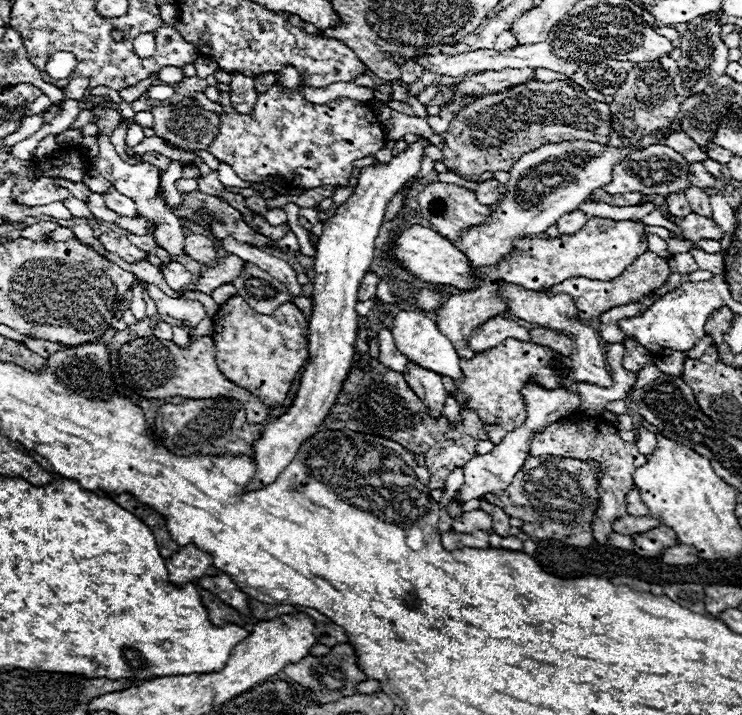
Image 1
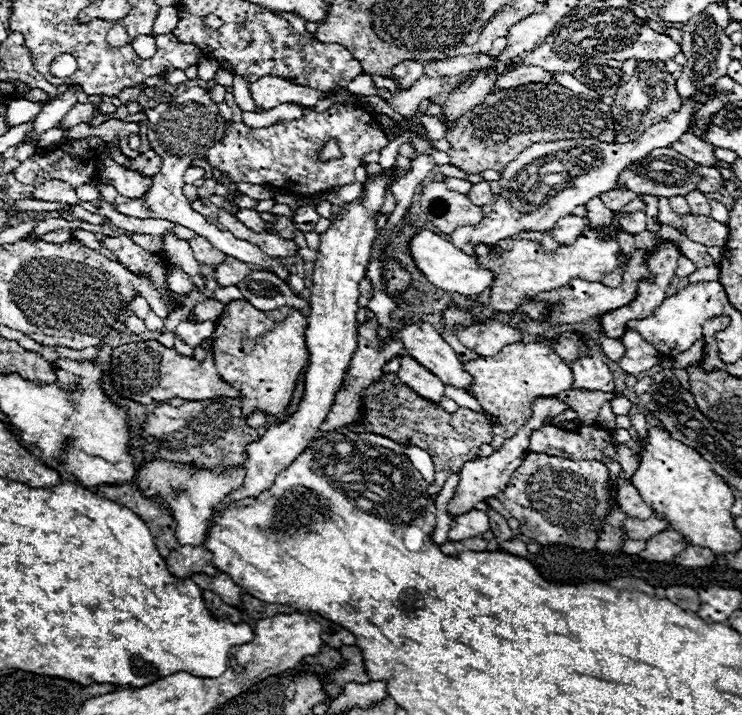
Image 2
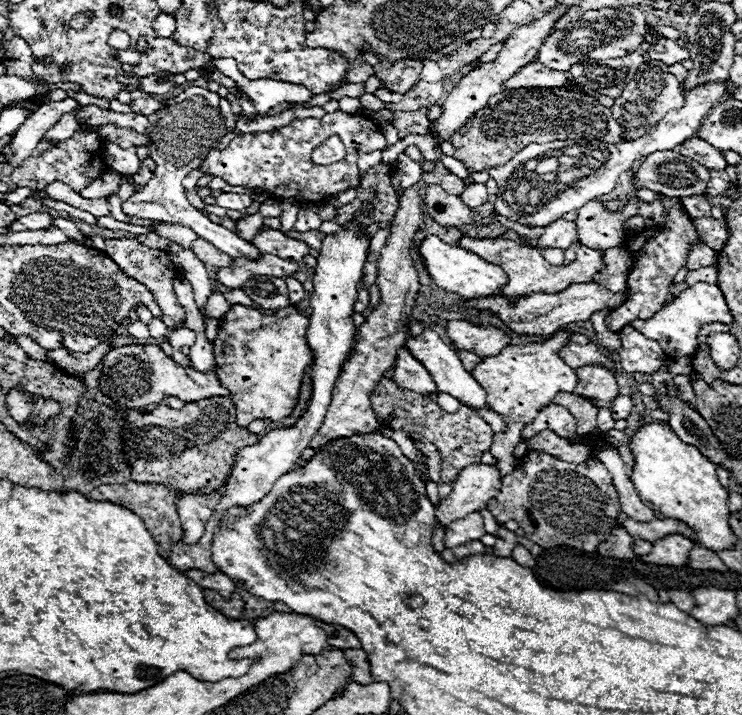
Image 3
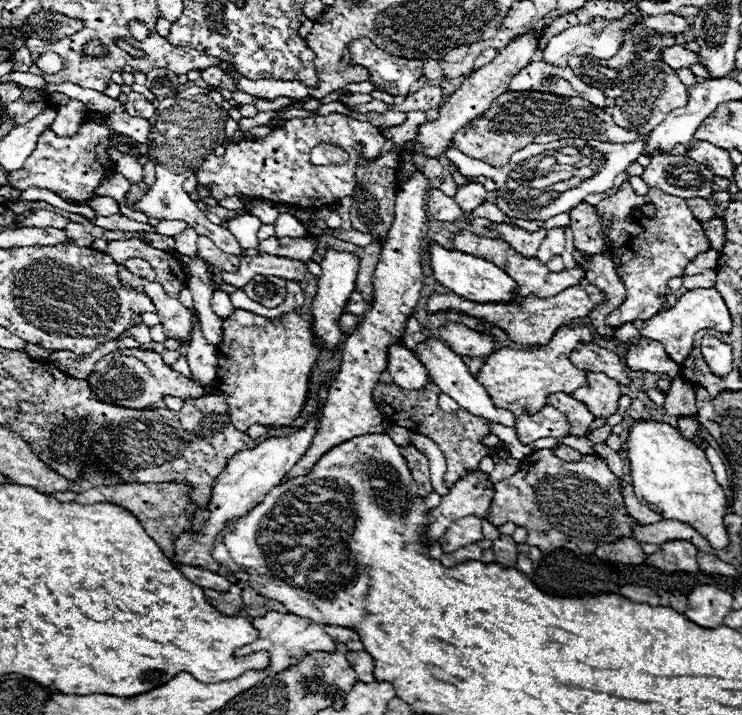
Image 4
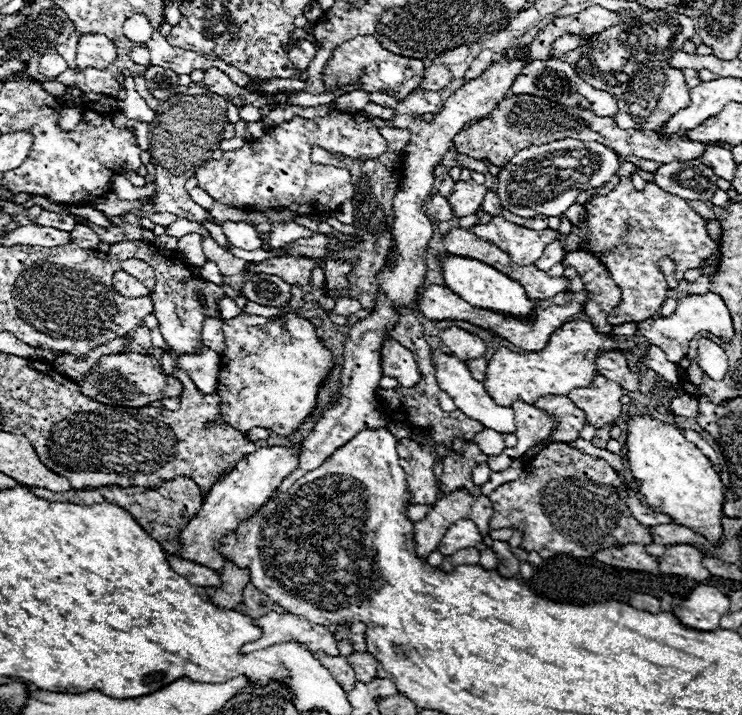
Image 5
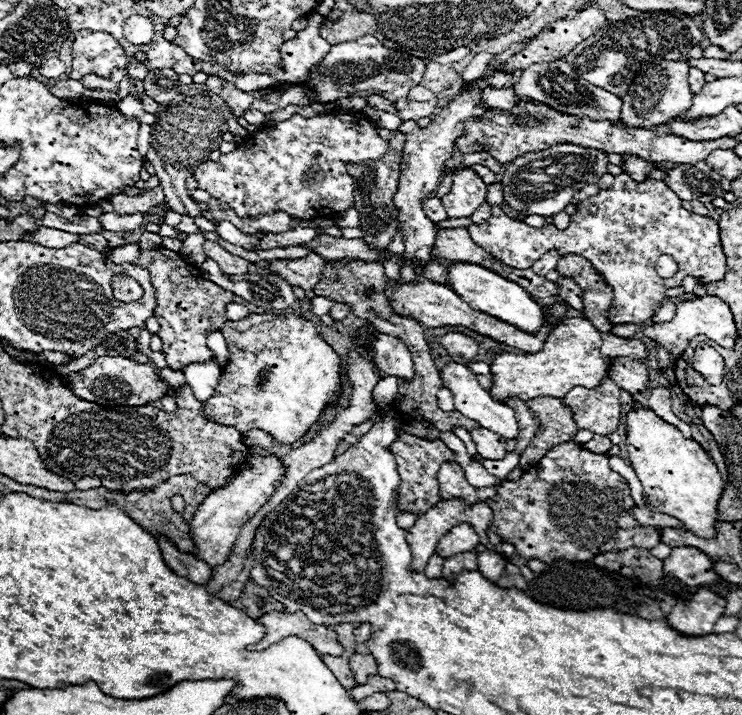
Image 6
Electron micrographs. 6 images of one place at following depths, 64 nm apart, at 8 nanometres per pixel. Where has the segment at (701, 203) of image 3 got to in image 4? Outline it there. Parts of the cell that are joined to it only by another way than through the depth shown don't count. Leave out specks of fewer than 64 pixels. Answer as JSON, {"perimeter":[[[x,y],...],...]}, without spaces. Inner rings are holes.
{"perimeter":[[[688,198],[686,204],[688,204],[688,208],[692,210],[692,214],[694,214],[696,220],[710,220],[710,218],[714,218],[714,210],[712,210],[712,206],[708,204],[708,200]]]}

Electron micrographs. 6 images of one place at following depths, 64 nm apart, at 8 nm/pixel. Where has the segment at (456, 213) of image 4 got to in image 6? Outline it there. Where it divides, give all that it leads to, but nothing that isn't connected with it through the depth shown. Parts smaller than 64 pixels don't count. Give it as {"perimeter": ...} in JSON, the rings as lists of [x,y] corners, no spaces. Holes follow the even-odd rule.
{"perimeter":[[[436,196],[424,200],[424,214],[428,214],[428,218],[436,224],[442,220],[448,220],[448,214],[446,214],[446,208],[442,206],[442,200]]]}

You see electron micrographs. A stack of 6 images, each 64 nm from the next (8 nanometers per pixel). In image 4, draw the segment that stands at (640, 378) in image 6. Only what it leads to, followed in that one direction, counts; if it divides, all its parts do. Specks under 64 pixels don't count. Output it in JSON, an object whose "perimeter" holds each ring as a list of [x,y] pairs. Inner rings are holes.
{"perimeter":[[[580,344],[572,354],[570,362],[574,362],[576,368],[580,370],[592,370],[592,372],[604,372],[606,376],[628,384],[630,378],[626,376],[626,366],[618,358],[618,354],[598,346],[598,344]]]}

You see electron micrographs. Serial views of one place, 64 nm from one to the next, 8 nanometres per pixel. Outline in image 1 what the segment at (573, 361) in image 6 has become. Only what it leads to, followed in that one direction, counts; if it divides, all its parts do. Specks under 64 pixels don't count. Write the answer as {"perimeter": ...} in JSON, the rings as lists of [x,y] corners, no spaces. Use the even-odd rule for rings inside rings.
{"perimeter":[[[510,338],[492,350],[476,352],[474,358],[470,360],[460,360],[464,382],[458,382],[454,400],[458,402],[460,408],[474,410],[478,418],[484,420],[484,430],[490,442],[498,444],[510,430],[518,428],[526,420],[526,408],[520,396],[520,388],[530,376],[538,374],[542,378],[548,372],[548,362],[550,362],[550,388],[562,384],[562,380],[554,374],[552,360],[554,360],[554,352],[550,348],[534,342],[522,342]],[[464,400],[468,400],[468,404],[464,404]]]}

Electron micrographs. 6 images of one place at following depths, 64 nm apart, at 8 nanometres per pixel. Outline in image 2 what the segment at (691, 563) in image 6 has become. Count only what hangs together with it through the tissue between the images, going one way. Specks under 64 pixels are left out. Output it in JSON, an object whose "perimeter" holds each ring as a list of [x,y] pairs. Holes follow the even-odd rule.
{"perimeter":[[[668,528],[648,538],[646,548],[638,556],[644,560],[652,560],[652,562],[672,562],[672,558],[680,554],[684,548],[686,548],[684,538],[676,530]]]}

